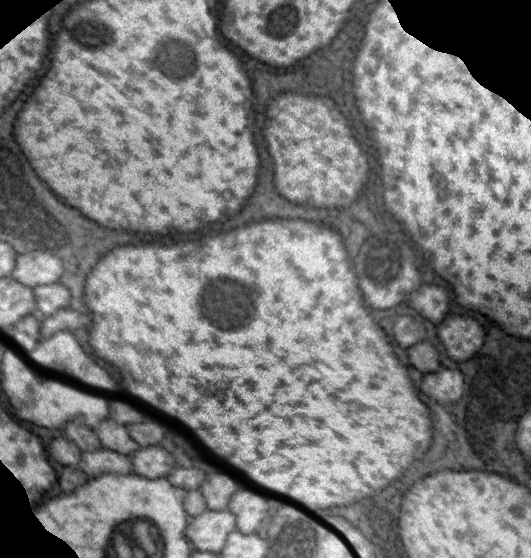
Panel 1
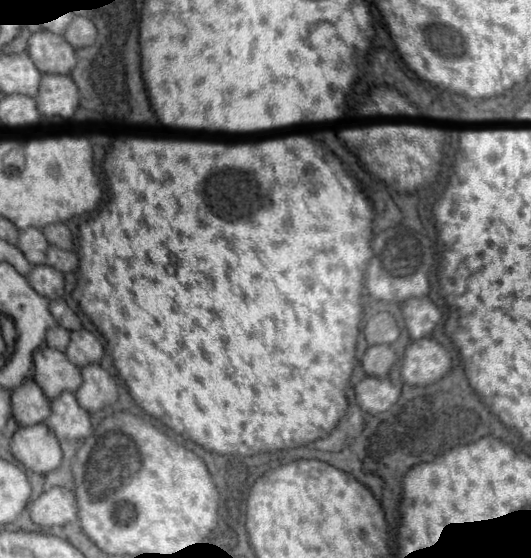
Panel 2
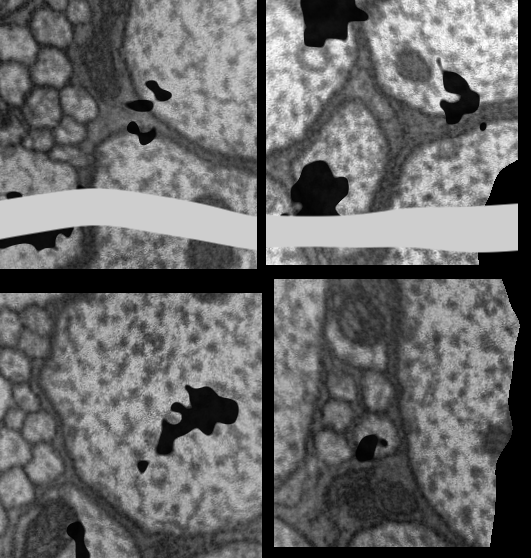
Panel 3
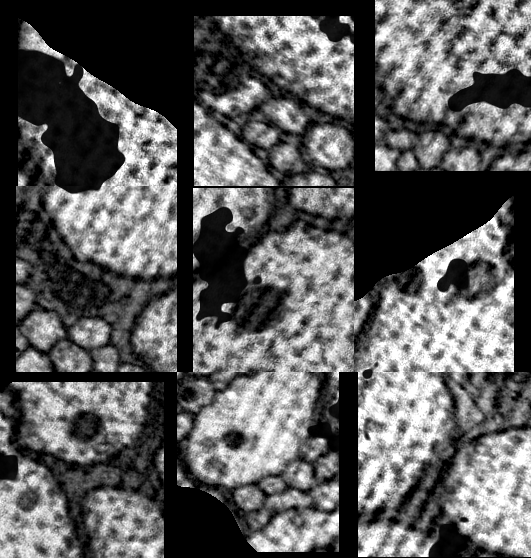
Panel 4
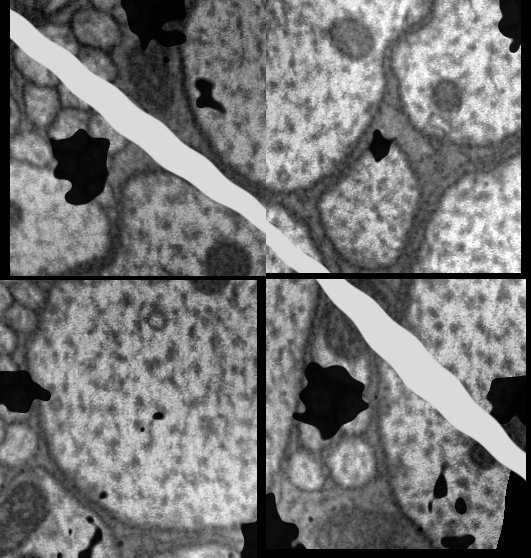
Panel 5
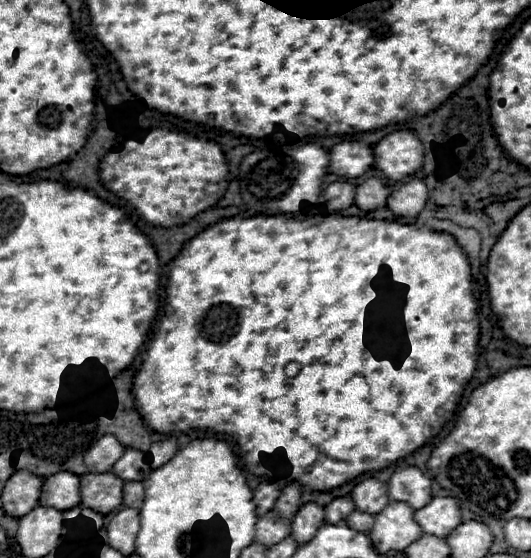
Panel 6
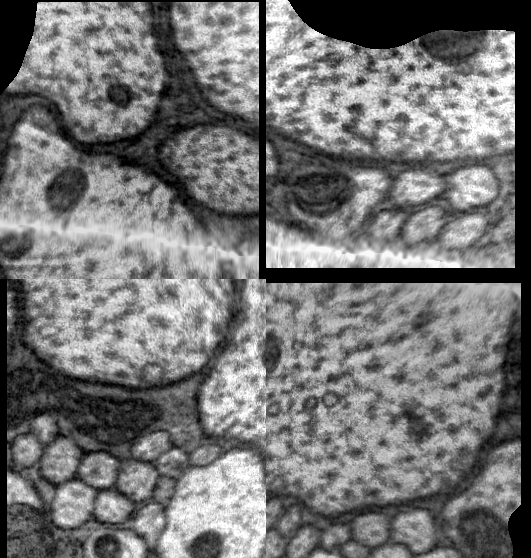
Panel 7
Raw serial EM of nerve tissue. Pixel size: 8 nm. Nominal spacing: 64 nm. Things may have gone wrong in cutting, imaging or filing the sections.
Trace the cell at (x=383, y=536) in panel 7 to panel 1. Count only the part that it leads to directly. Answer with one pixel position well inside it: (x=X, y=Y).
(x=219, y=490)

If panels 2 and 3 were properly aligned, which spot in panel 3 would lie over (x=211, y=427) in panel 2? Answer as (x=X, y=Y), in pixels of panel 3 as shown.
(x=146, y=500)

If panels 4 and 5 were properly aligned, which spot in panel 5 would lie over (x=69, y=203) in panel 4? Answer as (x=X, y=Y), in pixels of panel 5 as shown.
(x=215, y=13)

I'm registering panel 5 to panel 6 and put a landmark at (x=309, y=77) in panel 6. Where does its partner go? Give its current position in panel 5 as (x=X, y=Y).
(x=464, y=355)

